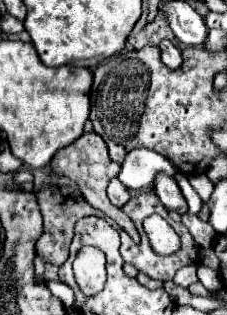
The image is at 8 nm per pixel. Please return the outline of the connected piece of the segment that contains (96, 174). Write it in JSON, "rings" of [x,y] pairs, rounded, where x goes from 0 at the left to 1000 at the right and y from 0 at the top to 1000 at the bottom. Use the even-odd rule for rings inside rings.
{"rings":[[[370,419],[326,457],[256,476],[256,483],[238,489],[220,527],[229,527],[229,540],[238,540],[247,559],[273,552],[282,565],[300,565],[300,571],[317,571],[326,584],[344,584],[344,597],[361,603],[361,616],[396,651],[458,673],[498,698],[511,698],[511,705],[573,743],[573,756],[581,756],[590,768],[617,768],[617,749],[608,749],[590,711],[555,692],[555,679],[537,663],[498,654],[485,635],[476,635],[467,600],[476,597],[476,578],[485,578],[502,559],[520,559],[520,540],[511,540],[520,521],[502,521],[502,514],[476,502],[467,457],[458,457],[458,444],[449,444],[423,419]]]}

